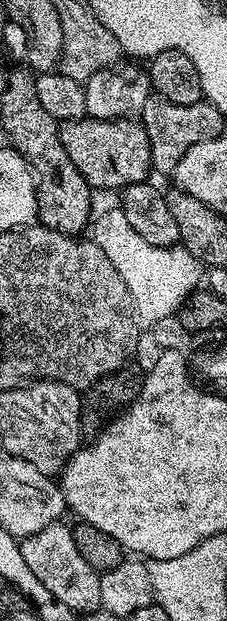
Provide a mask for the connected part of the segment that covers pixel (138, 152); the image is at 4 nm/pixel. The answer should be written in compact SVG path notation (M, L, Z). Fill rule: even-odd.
M88 115L80 117L77 121L67 121L61 125L61 142L75 167L87 179L89 188L94 191L100 189L124 190L127 185L134 185L140 181L146 180L153 169L153 160L151 159L151 143L144 125L133 119L101 120Z

